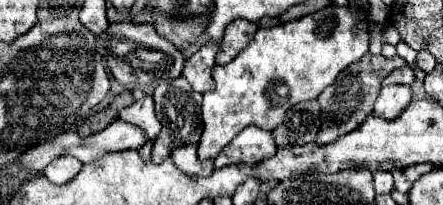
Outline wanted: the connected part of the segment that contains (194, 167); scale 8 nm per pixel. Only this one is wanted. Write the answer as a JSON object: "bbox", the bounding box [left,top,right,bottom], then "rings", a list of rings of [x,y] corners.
{"bbox":[171,145,213,177],"rings":[[[183,145],[171,151],[173,163],[187,175],[197,175],[197,177],[207,177],[213,173],[213,161],[199,161],[197,159],[197,147],[195,145]]]}

